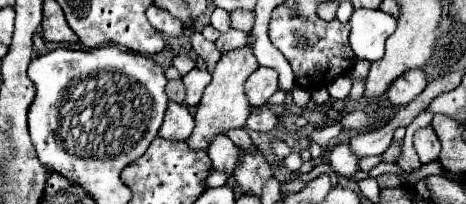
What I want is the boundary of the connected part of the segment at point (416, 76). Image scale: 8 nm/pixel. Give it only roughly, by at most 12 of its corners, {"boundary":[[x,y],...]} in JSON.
{"boundary":[[412,68],[390,84],[394,106],[410,104],[426,88],[424,70]]}

